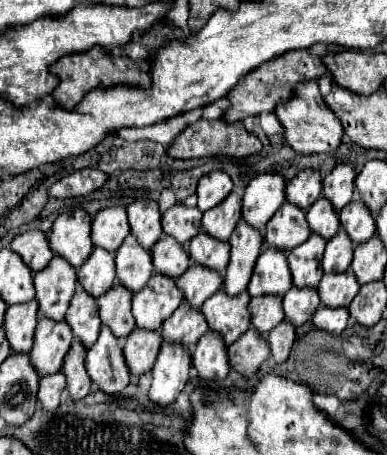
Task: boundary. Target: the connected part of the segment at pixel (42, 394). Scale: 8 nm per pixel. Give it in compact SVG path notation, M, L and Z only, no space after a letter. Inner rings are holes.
M62 372L40 378L40 392L38 392L40 406L44 410L58 410L64 388L66 388L66 378Z

